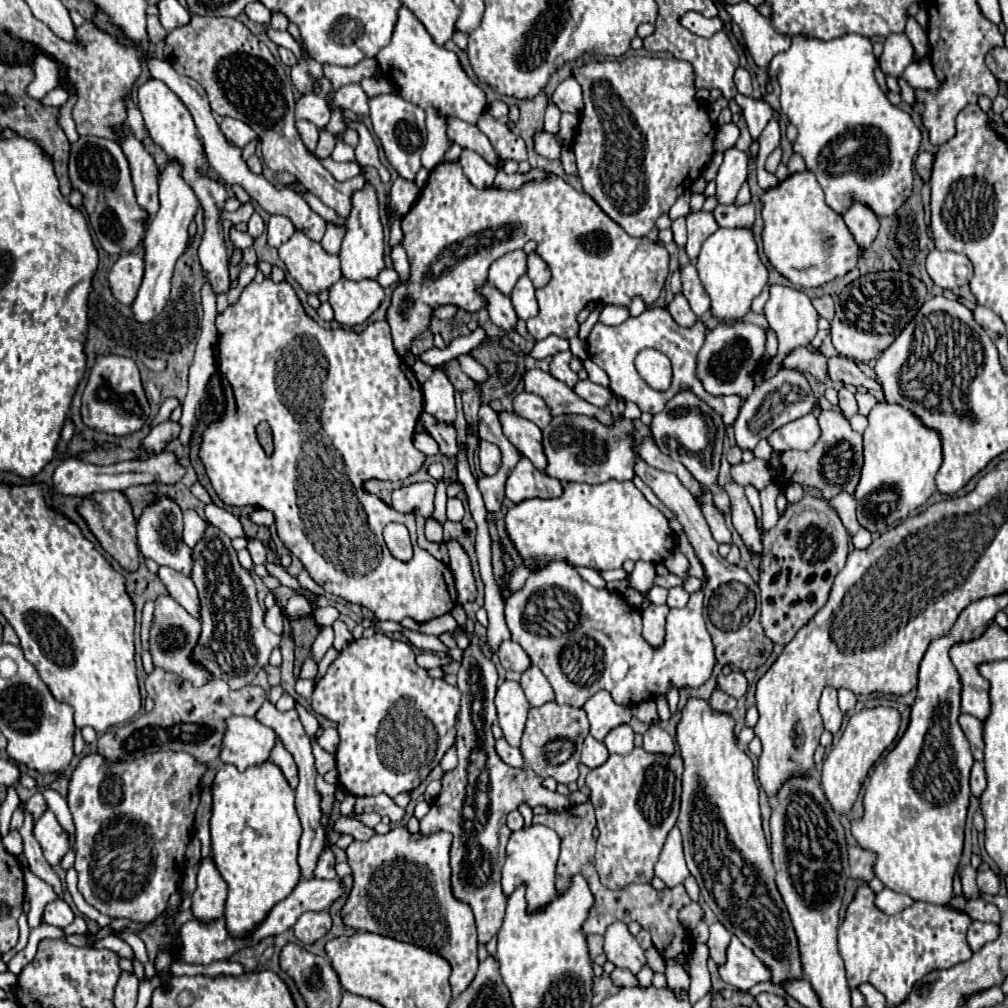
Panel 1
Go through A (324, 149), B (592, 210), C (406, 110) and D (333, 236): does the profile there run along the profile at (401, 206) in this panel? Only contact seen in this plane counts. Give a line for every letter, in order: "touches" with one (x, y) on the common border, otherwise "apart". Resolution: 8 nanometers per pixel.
A: apart
B: touches (413, 204)
C: touches (406, 179)
D: apart

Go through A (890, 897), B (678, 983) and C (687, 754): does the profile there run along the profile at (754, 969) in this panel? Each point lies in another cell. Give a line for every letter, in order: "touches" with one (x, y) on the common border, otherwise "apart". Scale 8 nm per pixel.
A: apart
B: apart
C: touches (755, 954)

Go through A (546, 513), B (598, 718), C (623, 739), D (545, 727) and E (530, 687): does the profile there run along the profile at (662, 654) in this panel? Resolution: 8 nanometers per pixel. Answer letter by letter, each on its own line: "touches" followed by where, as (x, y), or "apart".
A: touches (554, 561)
B: touches (610, 695)
C: apart
D: touches (567, 704)
E: touches (546, 679)

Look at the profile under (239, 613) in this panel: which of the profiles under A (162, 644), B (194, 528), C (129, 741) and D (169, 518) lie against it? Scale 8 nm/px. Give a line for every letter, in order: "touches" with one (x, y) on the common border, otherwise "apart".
A: touches (193, 651)
B: touches (201, 537)
C: touches (229, 685)
D: touches (193, 562)

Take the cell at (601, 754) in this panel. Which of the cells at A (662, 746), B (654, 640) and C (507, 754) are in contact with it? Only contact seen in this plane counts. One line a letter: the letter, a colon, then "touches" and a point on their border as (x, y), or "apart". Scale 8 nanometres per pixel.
A: apart
B: apart
C: apart

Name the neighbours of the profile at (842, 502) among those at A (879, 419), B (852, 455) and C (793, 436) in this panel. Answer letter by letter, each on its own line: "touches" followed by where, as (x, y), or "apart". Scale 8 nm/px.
A: touches (855, 512)
B: touches (840, 492)
C: apart

